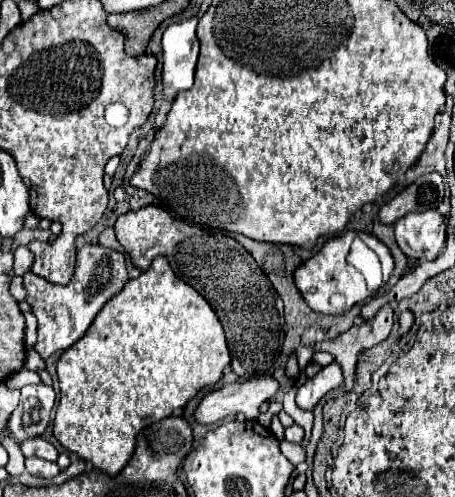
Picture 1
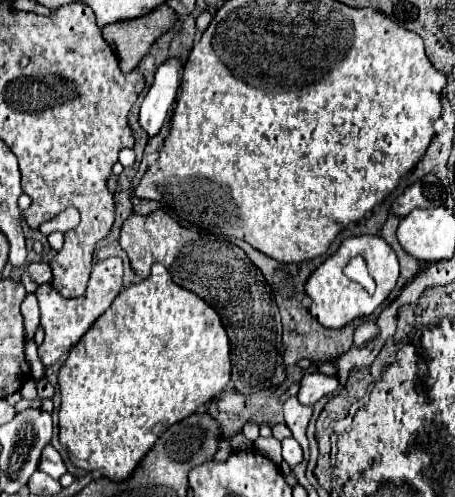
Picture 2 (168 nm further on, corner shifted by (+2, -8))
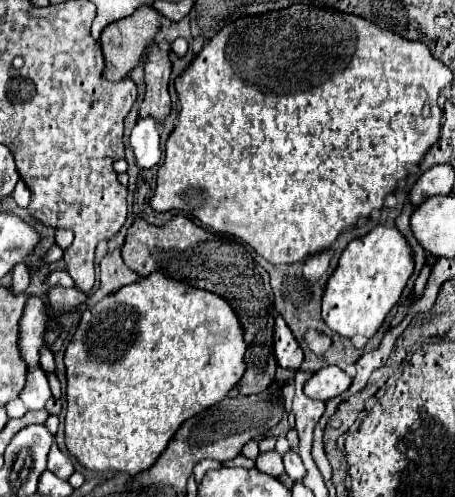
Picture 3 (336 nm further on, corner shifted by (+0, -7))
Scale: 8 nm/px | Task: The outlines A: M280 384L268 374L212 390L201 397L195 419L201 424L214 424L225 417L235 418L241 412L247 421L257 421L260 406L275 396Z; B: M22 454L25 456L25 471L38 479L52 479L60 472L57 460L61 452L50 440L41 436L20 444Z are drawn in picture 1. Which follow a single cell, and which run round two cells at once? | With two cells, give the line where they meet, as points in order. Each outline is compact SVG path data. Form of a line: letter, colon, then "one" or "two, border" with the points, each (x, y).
A: one
B: two, border (25, 457), (33, 456), (55, 463)

